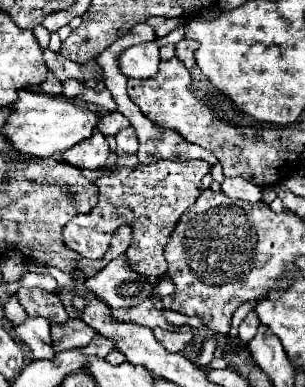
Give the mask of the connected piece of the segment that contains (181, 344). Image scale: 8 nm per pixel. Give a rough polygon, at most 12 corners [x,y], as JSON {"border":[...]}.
{"border":[[156,328],[154,336],[170,352],[182,352],[192,332],[166,332]]}

